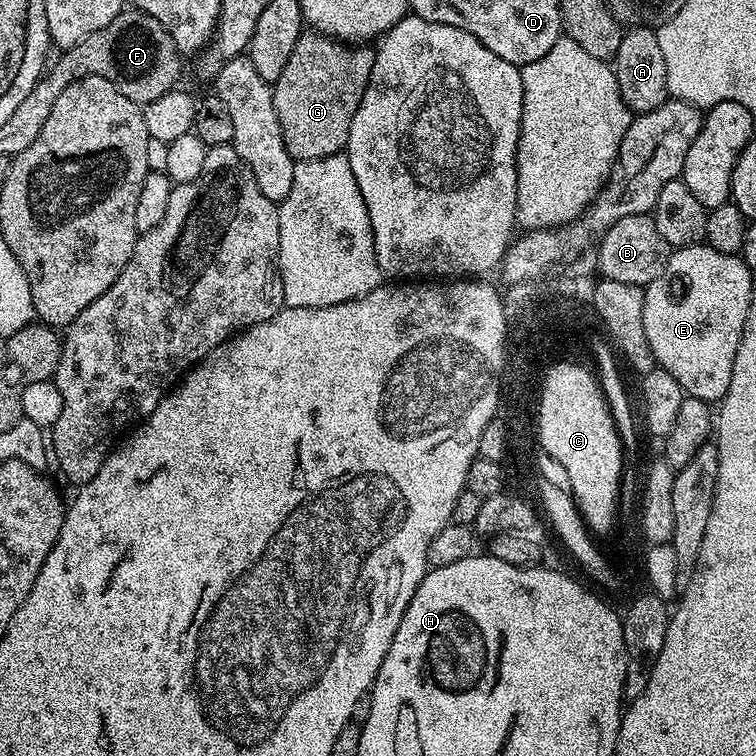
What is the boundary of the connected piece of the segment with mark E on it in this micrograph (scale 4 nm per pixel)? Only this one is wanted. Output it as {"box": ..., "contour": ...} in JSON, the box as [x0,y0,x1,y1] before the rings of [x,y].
{"box":[642,242,754,402],"contour":[[[705,242],[703,244],[675,249],[668,258],[662,274],[658,274],[658,278],[654,278],[654,282],[650,282],[644,288],[642,323],[646,326],[646,342],[650,342],[650,350],[654,354],[657,365],[664,368],[676,379],[678,386],[682,386],[685,394],[698,398],[699,400],[719,402],[723,400],[726,390],[730,390],[730,374],[734,374],[734,354],[738,354],[738,342],[742,338],[744,327],[746,326],[746,314],[750,310],[750,298],[754,295],[752,276],[754,276],[753,269],[747,268],[739,255],[727,256],[718,250],[714,250]]]}

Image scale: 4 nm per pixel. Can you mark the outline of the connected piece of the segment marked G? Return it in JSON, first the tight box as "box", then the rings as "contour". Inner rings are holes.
{"box":[272,30,375,160],"contour":[[[315,30],[300,33],[290,62],[286,62],[272,85],[274,110],[278,110],[282,138],[293,160],[317,160],[347,149],[350,122],[354,122],[354,114],[370,82],[375,57],[375,51],[368,46],[346,44]]]}

